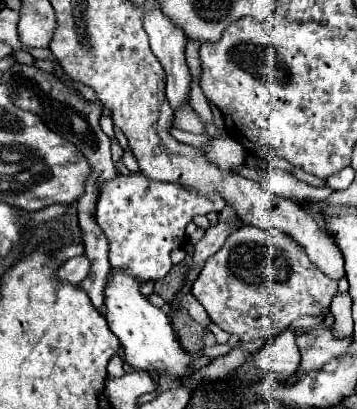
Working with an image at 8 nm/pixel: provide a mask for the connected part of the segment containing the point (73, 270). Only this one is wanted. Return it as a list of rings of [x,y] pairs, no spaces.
[[[81,255],[81,257],[71,257],[69,261],[65,261],[65,265],[57,273],[59,273],[59,279],[71,281],[77,285],[87,277],[89,267],[91,267],[91,261],[85,255]]]

